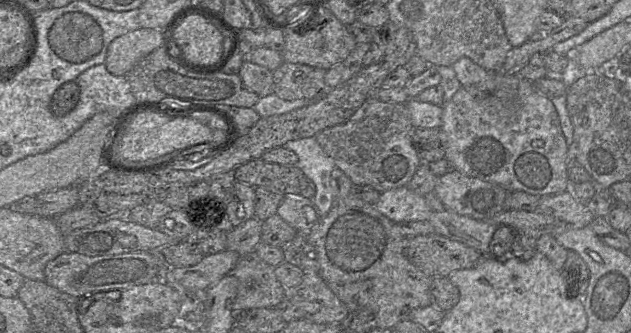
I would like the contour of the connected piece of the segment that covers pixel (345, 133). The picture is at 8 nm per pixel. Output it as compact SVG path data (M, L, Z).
M368 98L348 121L320 131L315 138L354 187L370 186L382 193L406 186L422 163L412 145L413 130L406 103Z

